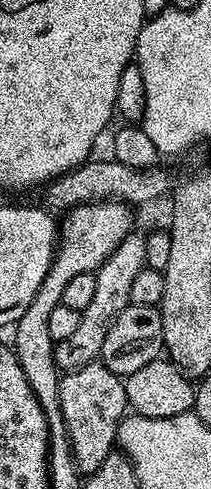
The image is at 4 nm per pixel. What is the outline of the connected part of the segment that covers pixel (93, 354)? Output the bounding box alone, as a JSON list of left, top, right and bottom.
[55,234,147,373]

